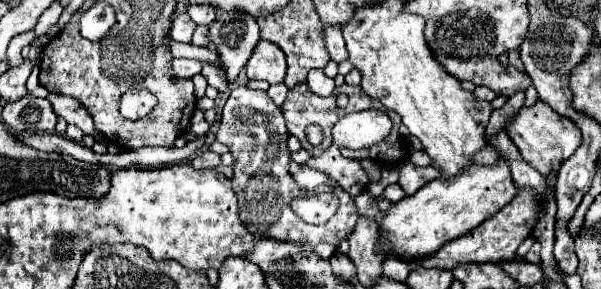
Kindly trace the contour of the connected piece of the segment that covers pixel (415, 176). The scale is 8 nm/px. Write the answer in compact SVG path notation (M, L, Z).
M402 163L400 167L400 179L398 185L404 189L406 197L414 195L420 187L424 187L426 183L430 183L432 179L438 179L440 171L436 171L436 167L416 167L412 163Z

